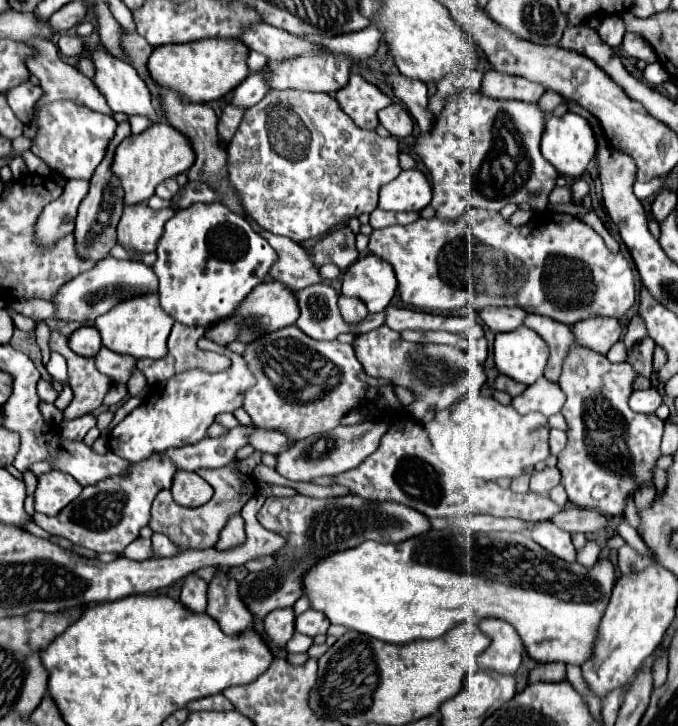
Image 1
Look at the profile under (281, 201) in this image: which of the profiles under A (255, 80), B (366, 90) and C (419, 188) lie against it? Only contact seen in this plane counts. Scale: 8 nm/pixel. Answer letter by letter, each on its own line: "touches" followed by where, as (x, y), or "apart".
A: touches (259, 100)
B: touches (350, 117)
C: touches (383, 186)

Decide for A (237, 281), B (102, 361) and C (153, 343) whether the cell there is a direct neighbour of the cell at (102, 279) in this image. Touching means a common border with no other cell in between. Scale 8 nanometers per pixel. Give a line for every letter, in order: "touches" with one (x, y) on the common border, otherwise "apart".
A: touches (157, 279)
B: apart
C: touches (124, 300)

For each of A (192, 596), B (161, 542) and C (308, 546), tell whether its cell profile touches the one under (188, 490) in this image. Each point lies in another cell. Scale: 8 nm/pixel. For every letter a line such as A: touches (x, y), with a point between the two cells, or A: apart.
A: apart
B: apart
C: apart

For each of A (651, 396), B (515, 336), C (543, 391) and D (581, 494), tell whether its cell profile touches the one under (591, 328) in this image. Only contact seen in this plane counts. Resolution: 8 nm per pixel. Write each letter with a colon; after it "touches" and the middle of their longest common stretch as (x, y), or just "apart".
A: apart
B: apart
C: apart
D: touches (588, 348)

